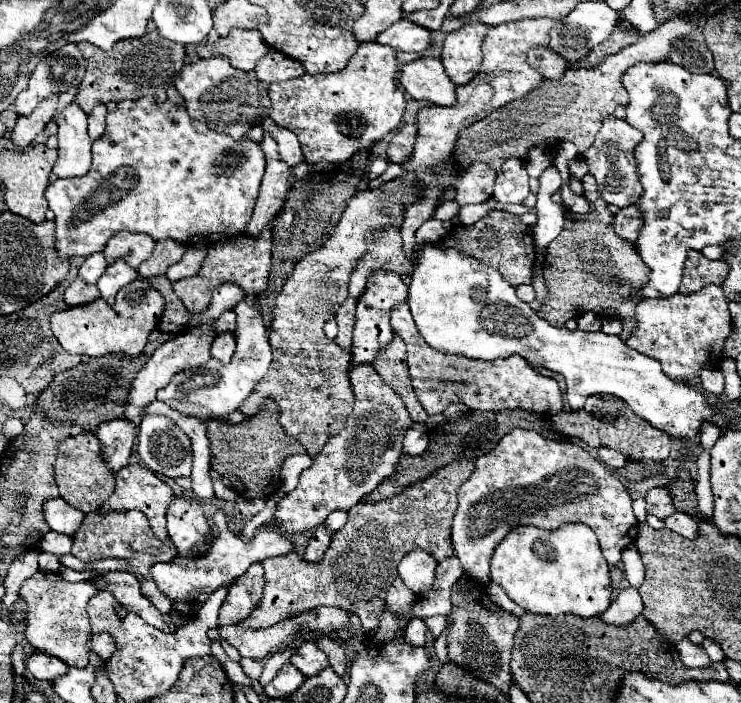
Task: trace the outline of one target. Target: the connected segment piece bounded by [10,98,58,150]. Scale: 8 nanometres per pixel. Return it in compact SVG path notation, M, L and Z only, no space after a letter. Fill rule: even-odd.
M46 98L44 102L40 102L40 106L36 106L36 110L30 116L20 116L16 120L10 134L10 140L16 146L16 150L24 150L34 142L34 138L44 130L46 122L50 122L50 118L54 116L56 102L58 98Z

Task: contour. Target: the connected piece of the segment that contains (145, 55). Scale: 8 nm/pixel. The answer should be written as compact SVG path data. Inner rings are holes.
M152 20L148 22L148 32L142 38L120 40L108 52L100 50L98 46L92 46L90 42L80 42L78 48L86 60L86 74L78 86L74 104L78 104L84 114L90 114L98 104L120 102L122 98L136 100L142 96L152 96L156 102L166 102L166 90L180 74L186 56L184 46L162 38Z

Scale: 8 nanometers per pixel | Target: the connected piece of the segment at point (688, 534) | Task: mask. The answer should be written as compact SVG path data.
M674 512L672 516L664 518L664 524L666 524L668 530L672 530L672 532L684 536L684 538L690 538L690 540L696 538L696 528L698 528L698 524L694 522L694 518L690 518L690 516L684 514L684 512Z

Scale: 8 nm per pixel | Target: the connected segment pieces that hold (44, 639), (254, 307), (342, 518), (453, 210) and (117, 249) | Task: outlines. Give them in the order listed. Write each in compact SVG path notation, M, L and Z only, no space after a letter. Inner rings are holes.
M36 572L32 578L22 582L20 598L26 602L26 640L40 652L64 660L68 666L83 668L88 664L90 650L108 658L114 650L110 634L92 636L88 620L88 600L98 590L88 582L66 582L60 574Z
M244 298L240 304L236 304L234 312L238 314L238 328L234 332L236 352L230 364L222 366L216 360L208 360L204 366L198 366L196 370L184 370L180 372L180 376L174 378L174 382L158 390L158 400L166 402L180 414L198 418L202 422L226 420L232 412L236 412L242 406L242 402L254 392L256 384L266 376L272 364L272 351L268 344L266 328L262 324L260 306L254 302L254 298Z
M336 510L326 518L326 526L332 526L332 532L340 530L344 526L344 522L346 522L346 512L342 512L342 510Z
M454 200L444 202L444 204L440 204L440 206L436 208L434 218L436 218L436 220L450 220L450 218L454 218L454 216L458 214L458 208L460 208L460 204L454 202Z
M116 232L104 246L102 254L108 264L116 260L124 260L132 268L138 268L152 256L154 240L148 234L132 234L132 232Z

